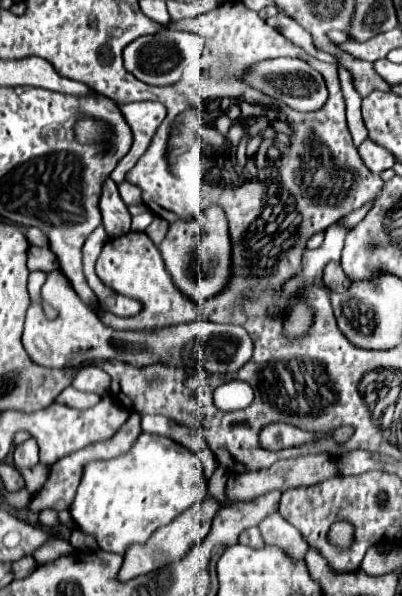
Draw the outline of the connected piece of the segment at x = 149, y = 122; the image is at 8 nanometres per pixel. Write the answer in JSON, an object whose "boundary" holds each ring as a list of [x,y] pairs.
{"boundary":[[[133,102],[133,104],[123,104],[119,106],[125,120],[131,126],[133,132],[133,146],[129,154],[119,162],[119,166],[113,170],[111,178],[119,184],[123,182],[125,174],[137,164],[137,160],[145,154],[149,148],[149,142],[157,130],[157,126],[165,118],[165,106],[161,102]]]}

